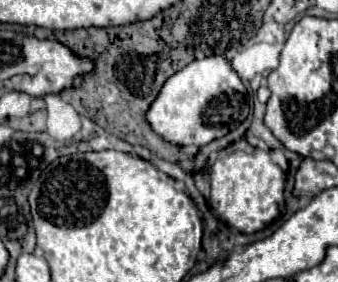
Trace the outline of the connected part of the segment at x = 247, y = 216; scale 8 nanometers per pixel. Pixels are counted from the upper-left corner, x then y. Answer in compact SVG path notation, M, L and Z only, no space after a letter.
M245 143L243 149L235 153L221 155L211 165L211 199L209 205L219 219L227 225L239 229L241 233L263 231L273 223L285 209L285 179L287 175L269 157L269 151L253 149Z

